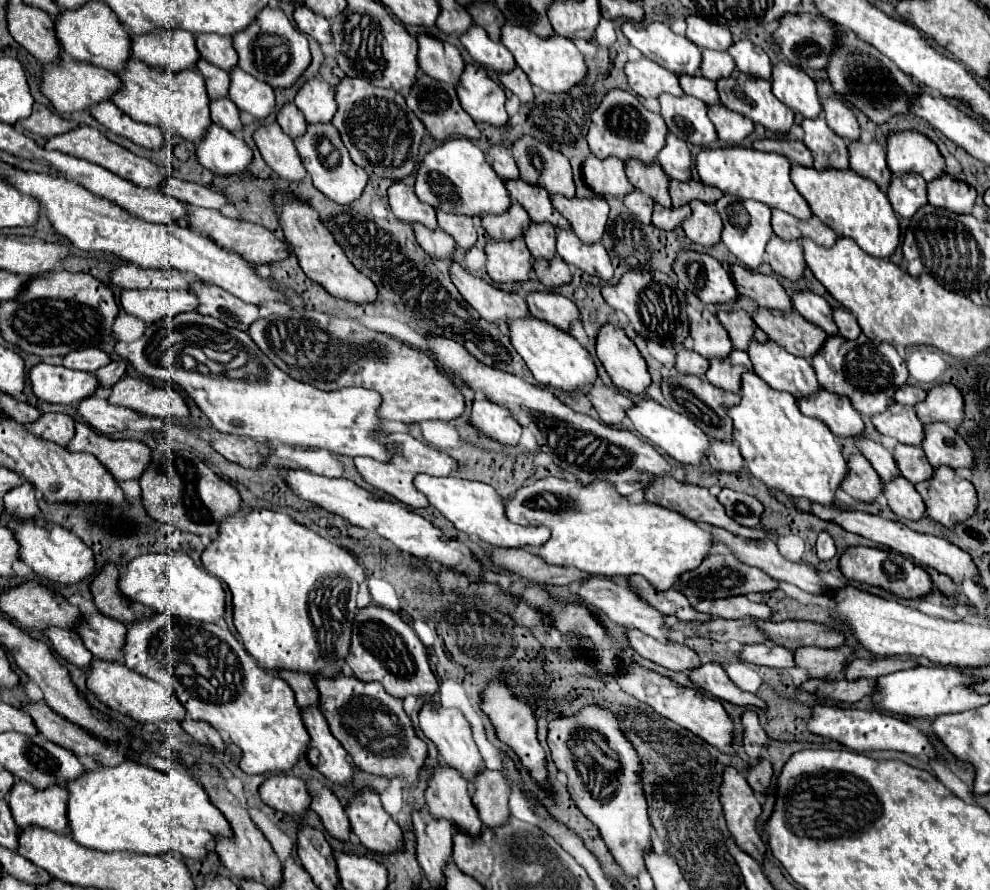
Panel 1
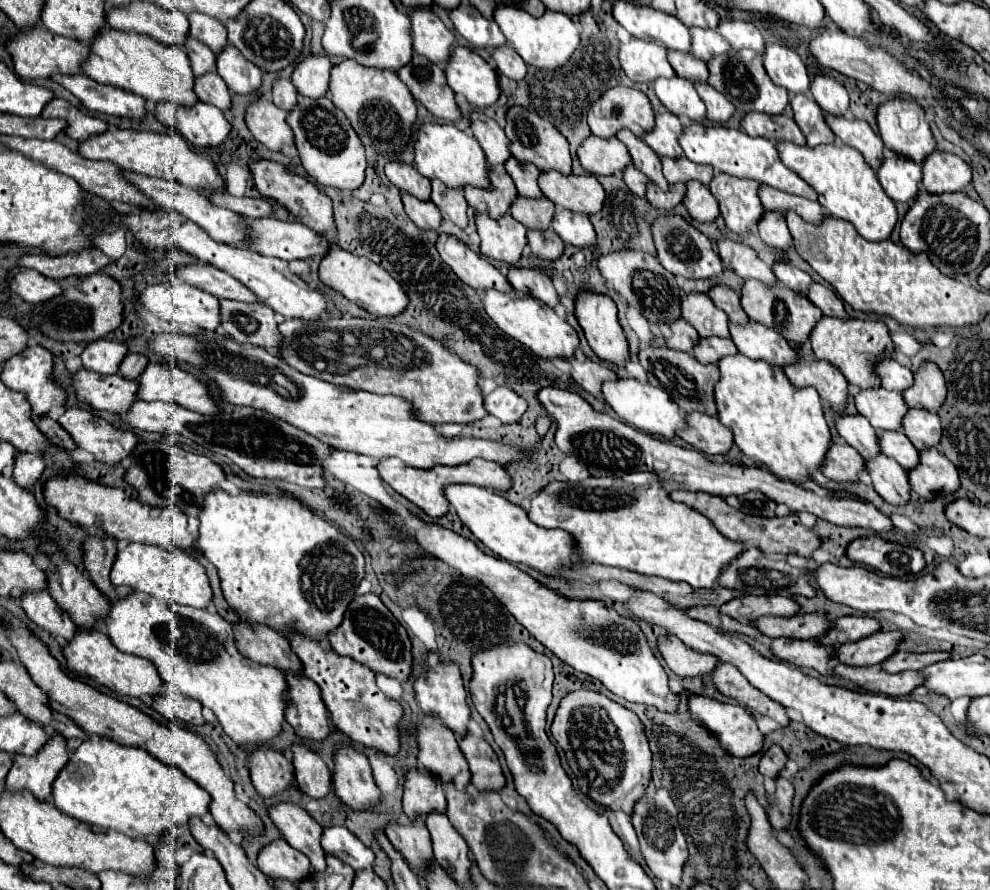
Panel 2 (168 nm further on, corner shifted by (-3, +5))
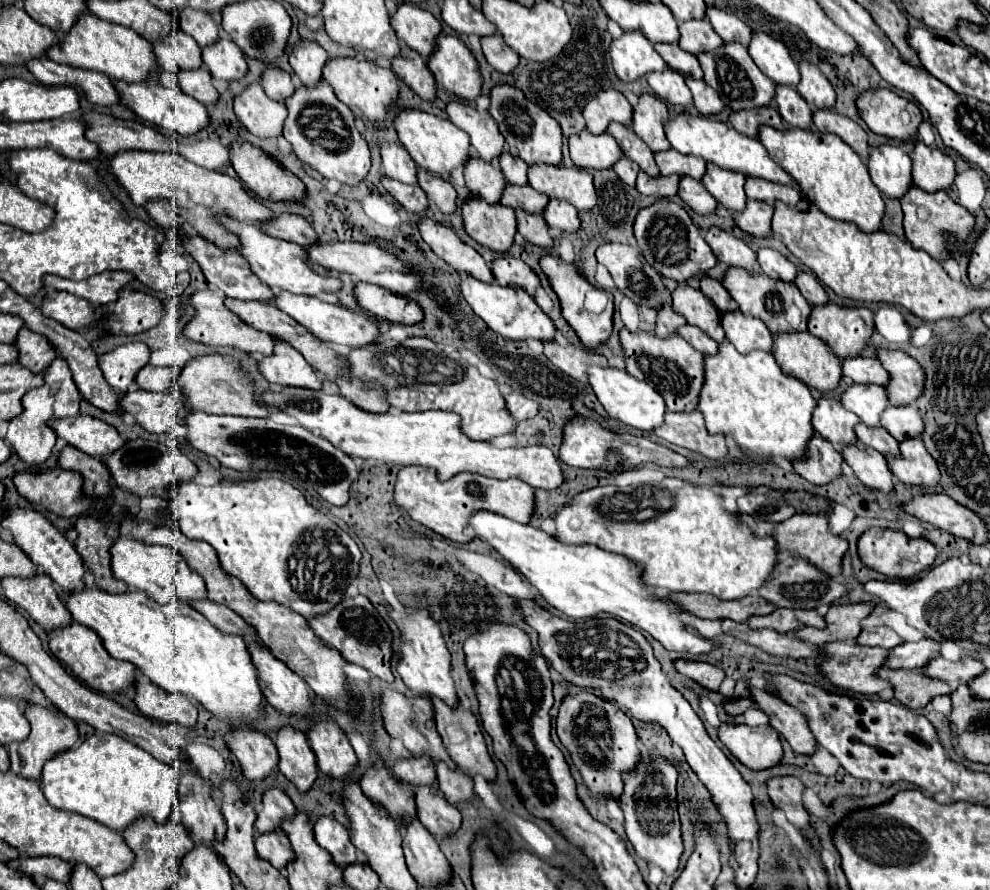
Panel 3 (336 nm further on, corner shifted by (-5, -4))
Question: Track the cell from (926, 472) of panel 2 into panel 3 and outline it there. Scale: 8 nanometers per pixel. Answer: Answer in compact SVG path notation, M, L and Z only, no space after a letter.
M921 438L901 442L901 456L887 458L891 464L891 472L897 480L907 486L937 486L941 480L941 470L937 460L929 456Z

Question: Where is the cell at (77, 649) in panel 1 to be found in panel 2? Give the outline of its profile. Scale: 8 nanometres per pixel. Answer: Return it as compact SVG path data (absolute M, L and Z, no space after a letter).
M39 591L39 593L23 593L19 597L23 611L27 613L27 617L37 623L41 629L57 635L59 639L69 641L73 637L73 633L77 631L73 619L69 613L65 613L47 591Z

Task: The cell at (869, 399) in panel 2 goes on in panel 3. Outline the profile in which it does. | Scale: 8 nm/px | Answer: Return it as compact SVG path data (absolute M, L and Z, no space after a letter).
M855 384L845 390L841 402L847 410L855 412L867 426L879 426L881 414L889 406L889 396L885 388L877 384Z

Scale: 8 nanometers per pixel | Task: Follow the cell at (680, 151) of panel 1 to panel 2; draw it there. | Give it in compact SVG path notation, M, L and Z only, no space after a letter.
M655 113L655 127L653 131L647 131L643 141L659 155L659 157L681 157L683 151L677 143L677 137L681 135L681 121L673 113Z

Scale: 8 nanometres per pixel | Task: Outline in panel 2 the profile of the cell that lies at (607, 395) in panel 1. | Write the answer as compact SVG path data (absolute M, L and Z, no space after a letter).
M581 353L573 355L573 359L565 359L571 363L571 377L585 389L589 391L593 397L597 397L599 401L603 401L603 395L601 395L601 383L603 381L613 381L617 375L599 365L599 363L593 363L591 359L583 357Z

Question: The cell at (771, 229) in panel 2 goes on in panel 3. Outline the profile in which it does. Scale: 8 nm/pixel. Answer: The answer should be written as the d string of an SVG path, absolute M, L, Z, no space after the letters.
M747 200L747 208L735 216L737 226L757 238L767 238L773 234L771 218L773 218L773 206L771 204L759 204L755 200Z

